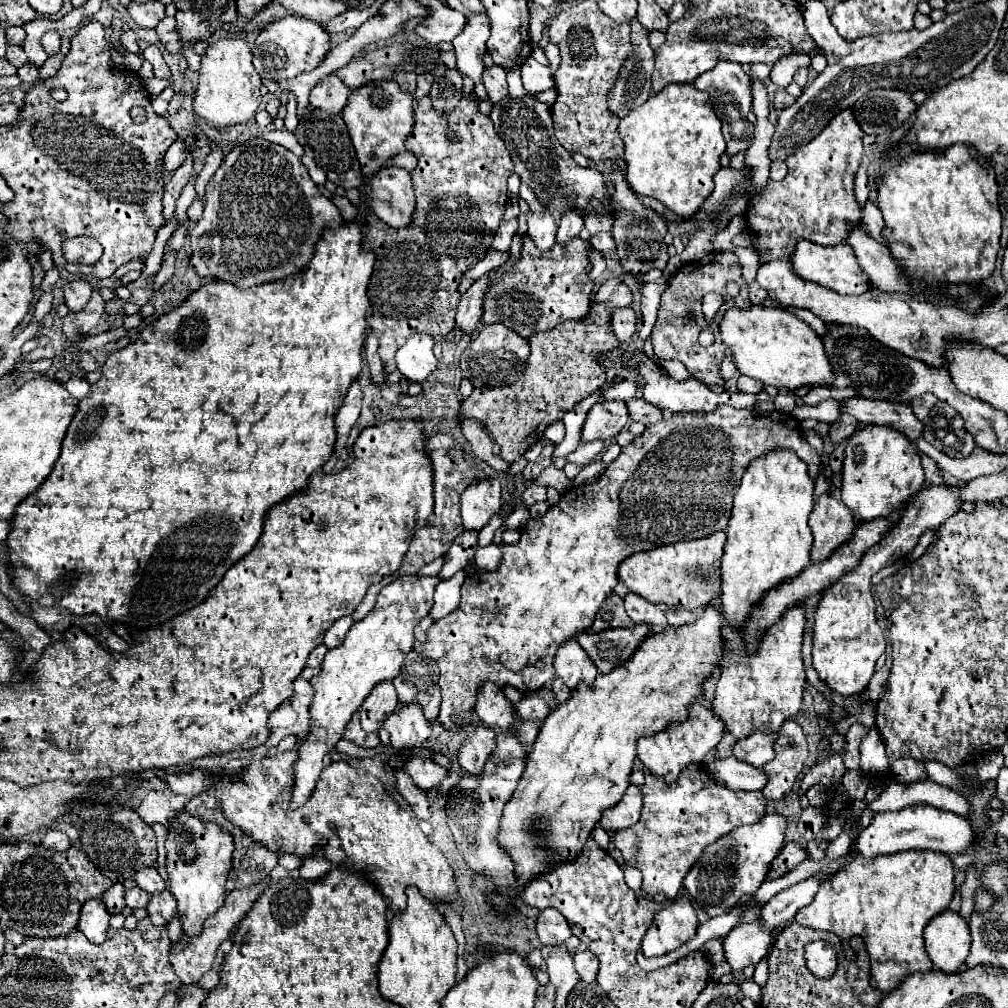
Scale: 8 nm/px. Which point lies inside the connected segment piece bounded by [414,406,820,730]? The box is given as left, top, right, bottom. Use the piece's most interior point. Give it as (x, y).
(676, 481)

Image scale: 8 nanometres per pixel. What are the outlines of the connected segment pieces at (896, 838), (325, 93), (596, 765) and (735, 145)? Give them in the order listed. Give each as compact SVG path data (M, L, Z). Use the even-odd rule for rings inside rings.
M912 804L898 812L874 812L874 818L858 836L854 852L866 858L874 858L880 854L896 854L904 850L938 850L964 854L968 848L974 846L974 840L976 834L970 826L970 820L966 820L964 816L934 808L930 804Z
M330 74L316 82L316 86L310 92L310 104L322 110L328 110L332 114L340 114L340 110L346 106L350 90L336 78L336 74Z
M708 604L696 622L678 628L668 626L664 632L654 632L644 638L628 662L608 674L598 674L592 686L582 682L572 692L570 700L560 704L554 714L548 714L526 760L518 788L504 806L500 822L500 842L512 854L520 886L530 878L536 878L536 874L540 876L546 872L550 860L576 858L576 854L580 854L602 812L620 802L630 784L628 778L636 760L636 740L662 730L670 722L684 722L688 718L688 708L704 692L704 684L712 678L712 672L724 658L722 628L724 614L720 614L720 604ZM534 824L538 826L538 832L532 832Z
M718 62L712 70L700 74L694 82L694 86L698 90L704 90L710 94L710 104L714 106L718 118L722 120L722 132L726 138L726 154L728 156L736 156L740 152L740 146L746 146L748 138L752 138L752 130L754 124L748 120L748 112L752 110L752 80L750 76L744 72L744 68L736 62Z

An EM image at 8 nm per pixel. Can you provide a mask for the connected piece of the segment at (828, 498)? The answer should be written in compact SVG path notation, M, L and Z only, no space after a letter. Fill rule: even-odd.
M824 492L816 498L808 526L814 534L812 562L822 562L834 552L834 548L852 536L856 518L848 506L844 506L844 502L836 500L830 492Z

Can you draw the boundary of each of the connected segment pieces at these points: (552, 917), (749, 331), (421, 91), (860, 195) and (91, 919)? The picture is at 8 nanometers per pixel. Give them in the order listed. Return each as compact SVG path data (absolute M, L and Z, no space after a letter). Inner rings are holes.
M554 908L542 910L542 912L538 914L536 932L538 932L538 938L540 938L540 942L542 942L544 946L558 946L558 944L562 944L566 938L572 936L566 918L564 918L558 910L554 910Z
M750 306L750 308L730 308L726 310L724 318L720 320L720 334L722 342L730 348L730 356L734 358L734 364L740 374L746 374L750 378L760 380L762 384L772 384L776 388L790 388L796 390L800 386L828 386L834 380L834 372L828 364L828 356L824 354L824 346L820 336L802 320L792 316L786 310L774 308L774 306Z
M420 74L416 82L418 82L418 84L416 84L416 100L420 100L420 98L428 96L430 86L432 86L432 82L434 82L434 80L432 80L432 76L430 76L430 74Z
M860 168L856 172L856 180L854 180L854 192L856 192L856 200L860 206L864 206L864 202L868 200L868 174L864 168Z
M88 900L80 910L80 922L78 928L84 932L92 944L102 944L106 940L110 914L102 900Z

